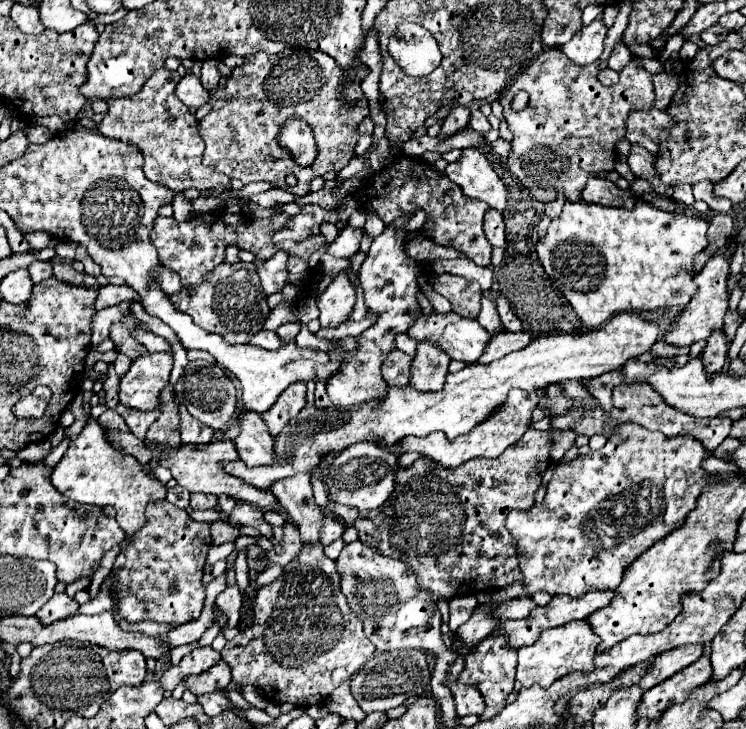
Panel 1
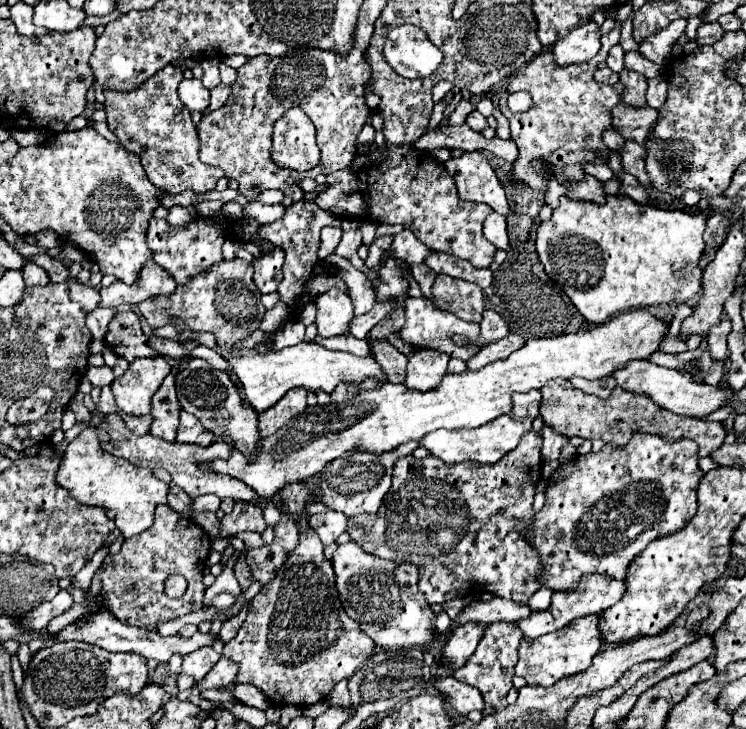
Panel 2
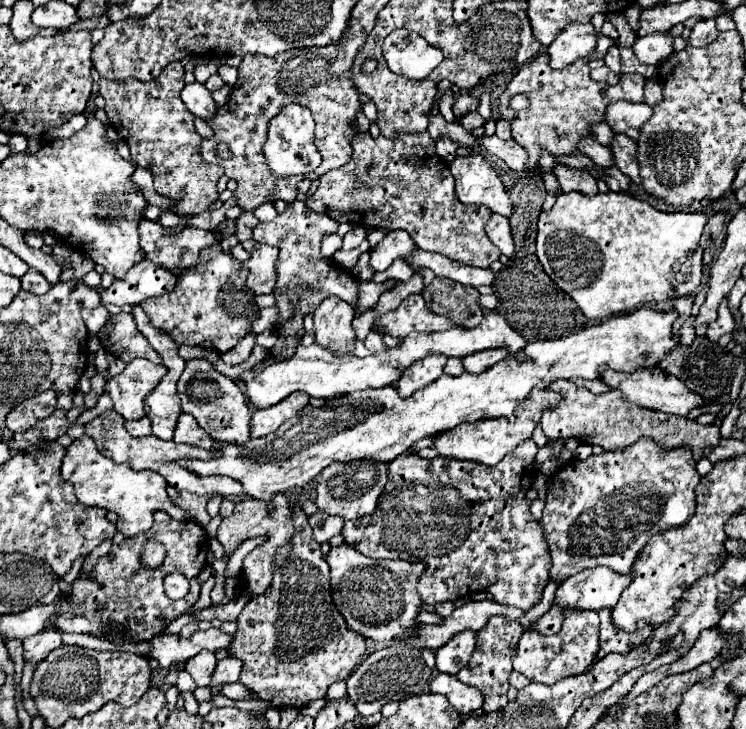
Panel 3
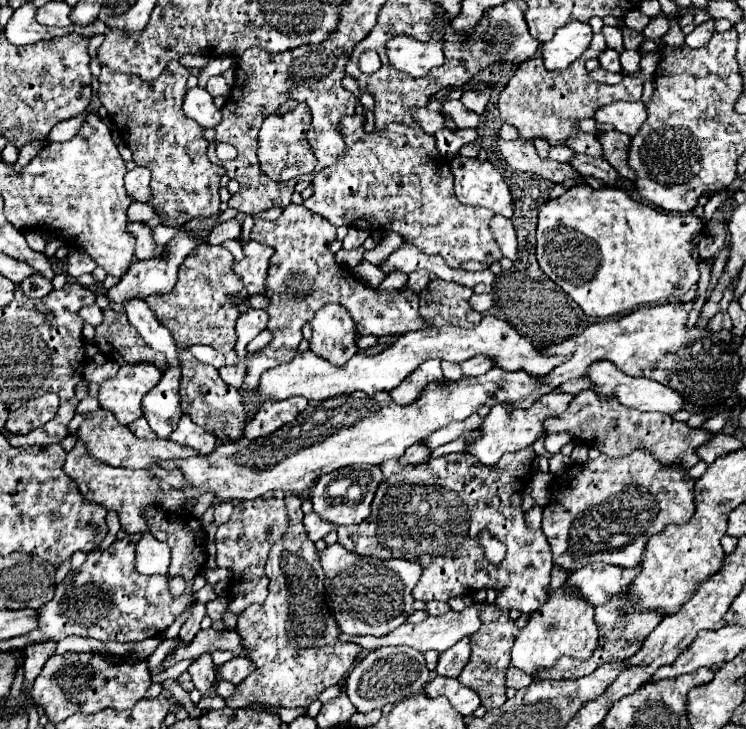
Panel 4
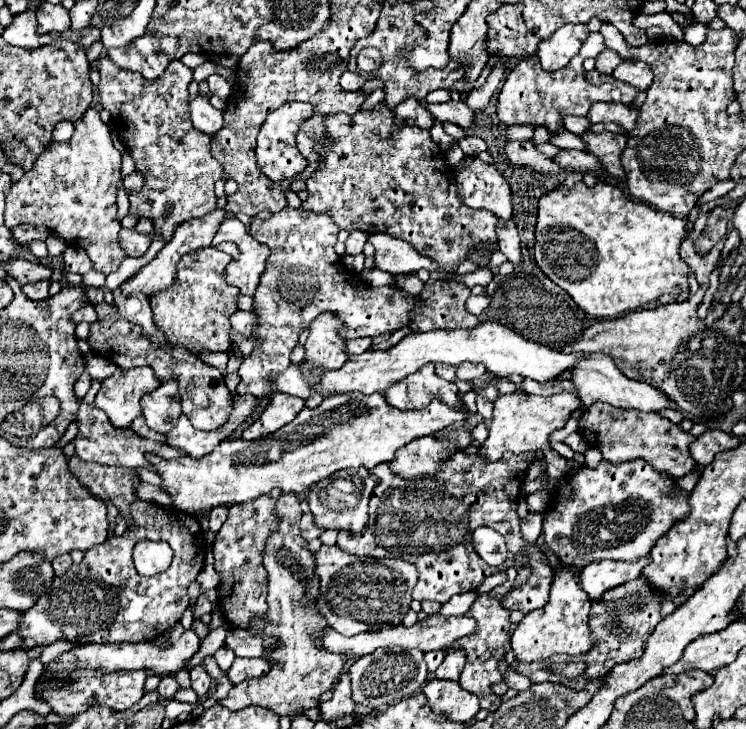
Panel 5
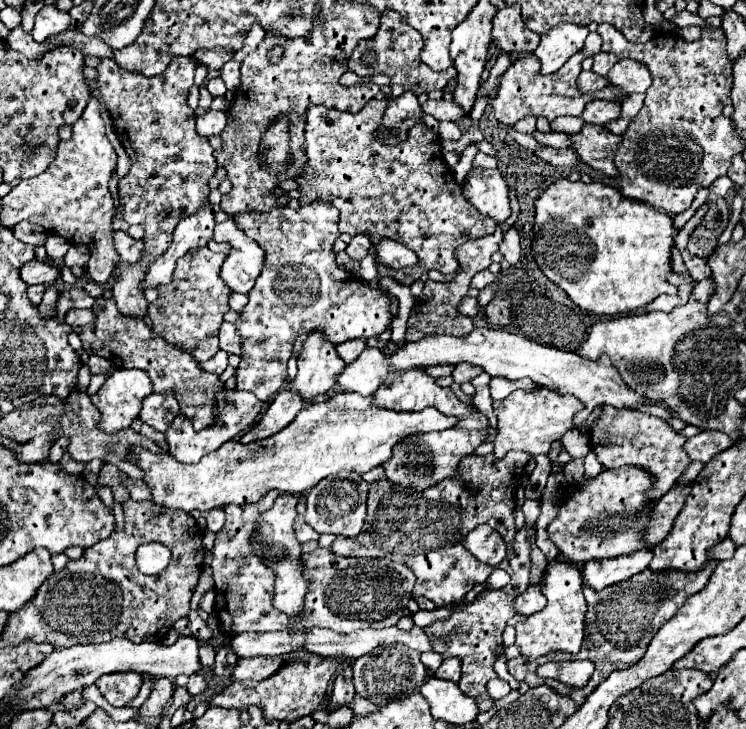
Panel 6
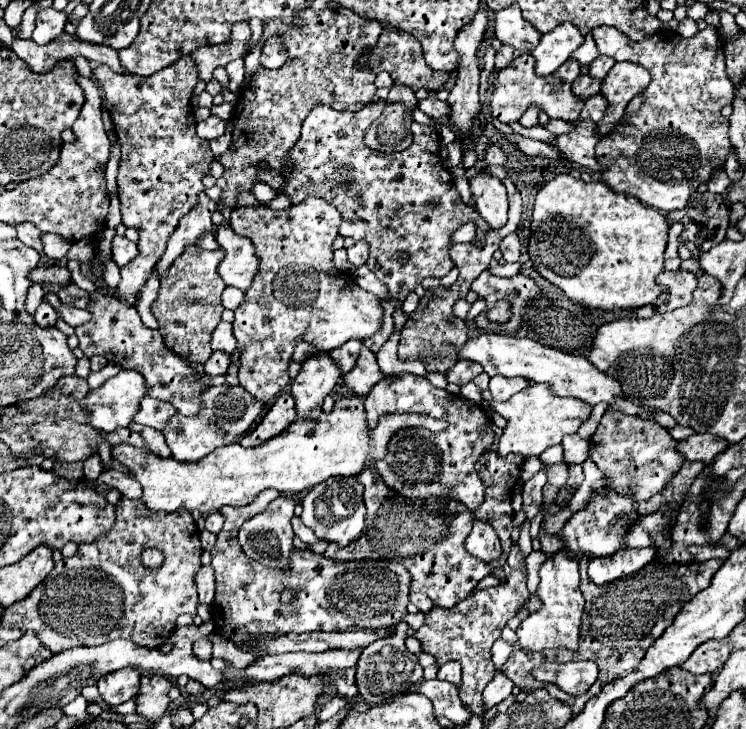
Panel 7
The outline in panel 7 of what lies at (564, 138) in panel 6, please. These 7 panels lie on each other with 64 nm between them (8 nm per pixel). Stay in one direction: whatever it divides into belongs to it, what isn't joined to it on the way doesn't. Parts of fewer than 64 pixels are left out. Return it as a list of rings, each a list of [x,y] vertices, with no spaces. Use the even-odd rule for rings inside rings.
[[[512,122],[510,124],[514,128],[516,134],[522,134],[526,138],[534,138],[534,140],[540,140],[540,142],[546,142],[546,144],[552,144],[552,140],[556,140],[556,134],[548,132],[546,128],[542,128],[540,124],[538,126],[532,126],[532,128],[522,128],[518,122]]]

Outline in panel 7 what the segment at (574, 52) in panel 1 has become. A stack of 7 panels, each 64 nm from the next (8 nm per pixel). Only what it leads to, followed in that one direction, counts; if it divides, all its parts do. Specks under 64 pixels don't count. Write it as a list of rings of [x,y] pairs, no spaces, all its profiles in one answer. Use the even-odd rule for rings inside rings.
[[[560,24],[552,32],[542,34],[540,44],[532,50],[532,56],[536,58],[536,74],[550,76],[582,44],[584,34],[574,24]]]

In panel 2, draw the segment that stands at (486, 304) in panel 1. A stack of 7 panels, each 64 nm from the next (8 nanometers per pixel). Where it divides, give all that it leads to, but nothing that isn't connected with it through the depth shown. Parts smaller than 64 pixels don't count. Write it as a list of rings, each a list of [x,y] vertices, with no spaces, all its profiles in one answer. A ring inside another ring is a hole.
[[[484,310],[482,314],[482,322],[480,322],[480,346],[486,346],[494,340],[500,340],[508,334],[508,328],[506,328],[506,322],[504,318],[496,312],[496,310]]]

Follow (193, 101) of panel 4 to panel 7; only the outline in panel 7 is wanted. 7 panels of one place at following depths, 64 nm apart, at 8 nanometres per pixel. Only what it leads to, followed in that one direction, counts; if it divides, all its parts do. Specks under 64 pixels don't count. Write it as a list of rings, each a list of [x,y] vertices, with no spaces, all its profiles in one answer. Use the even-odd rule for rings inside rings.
[[[214,114],[210,118],[206,118],[206,120],[202,120],[202,122],[196,124],[196,134],[200,138],[206,138],[206,140],[218,138],[224,132],[226,132],[226,120],[222,120],[222,118],[214,116]]]

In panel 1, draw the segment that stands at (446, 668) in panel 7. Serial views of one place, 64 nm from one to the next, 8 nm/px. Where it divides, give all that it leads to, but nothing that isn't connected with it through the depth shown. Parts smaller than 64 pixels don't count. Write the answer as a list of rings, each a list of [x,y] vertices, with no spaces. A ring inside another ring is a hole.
[[[624,424],[616,436],[610,436],[606,446],[600,450],[590,450],[572,462],[558,464],[552,480],[548,482],[548,492],[542,504],[534,504],[528,510],[512,510],[506,516],[506,528],[512,534],[518,550],[518,562],[522,570],[522,580],[508,584],[492,592],[490,602],[480,604],[472,618],[456,630],[456,650],[466,656],[480,640],[484,640],[496,628],[496,604],[520,596],[532,596],[536,592],[582,596],[588,588],[616,588],[622,580],[626,566],[646,552],[656,540],[664,538],[668,532],[680,528],[688,512],[696,506],[696,498],[712,484],[712,476],[702,468],[702,462],[710,458],[704,446],[692,436],[664,436],[662,432],[652,432],[640,428],[640,424]]]

